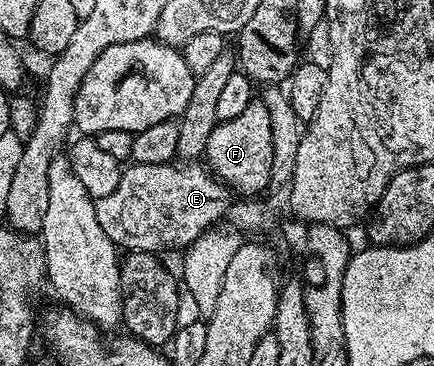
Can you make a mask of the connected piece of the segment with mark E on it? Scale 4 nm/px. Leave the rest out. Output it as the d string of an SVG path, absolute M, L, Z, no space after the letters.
M129 164L122 169L115 192L96 199L103 232L125 252L160 255L161 250L190 244L226 217L231 194L224 182L201 164Z

